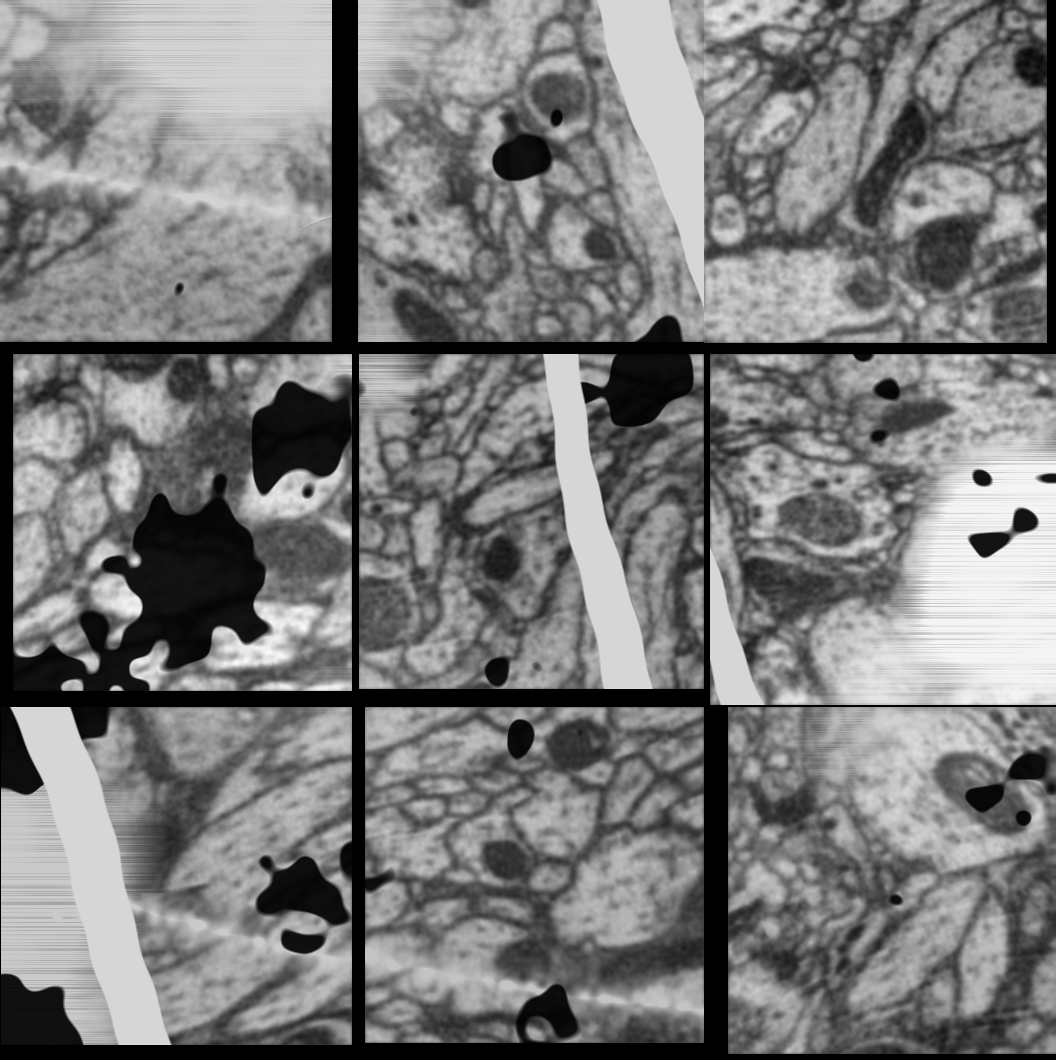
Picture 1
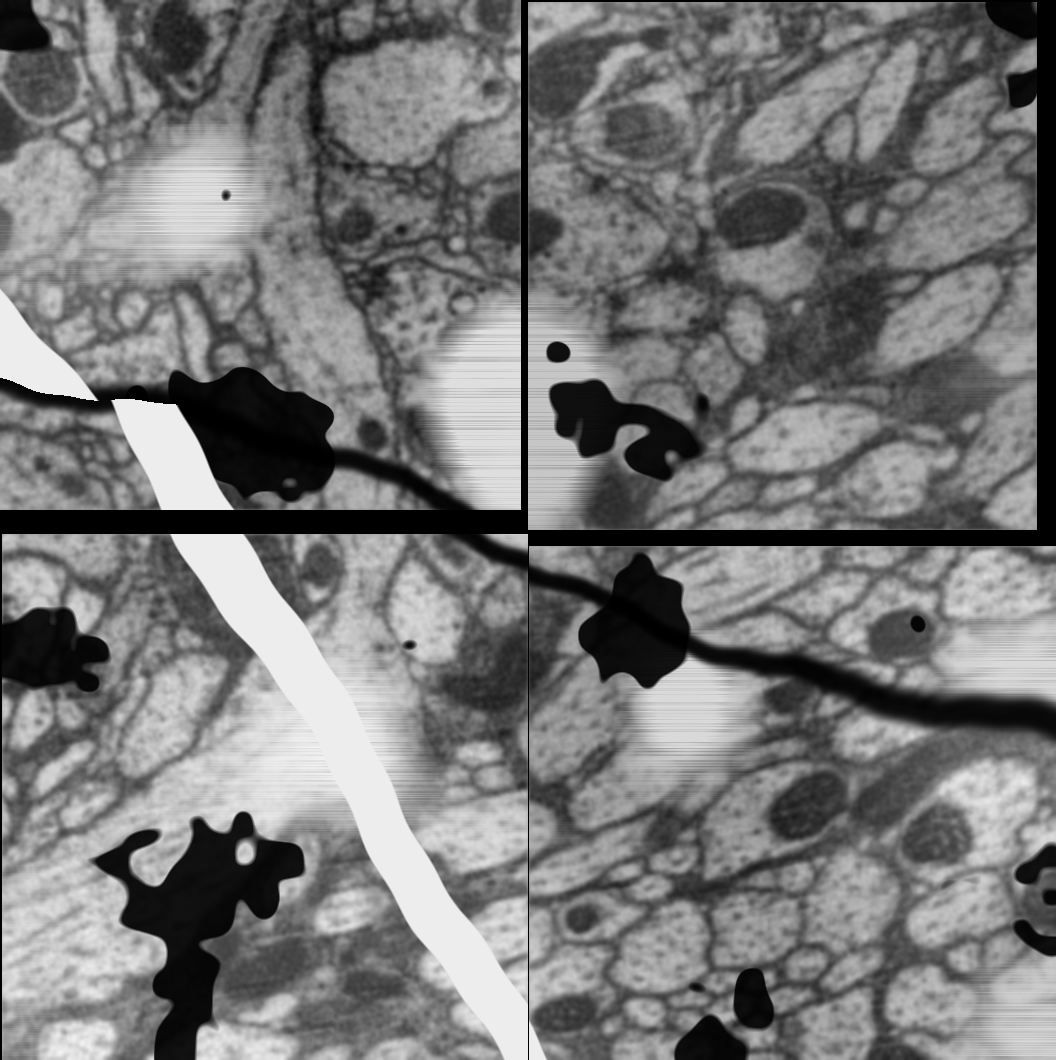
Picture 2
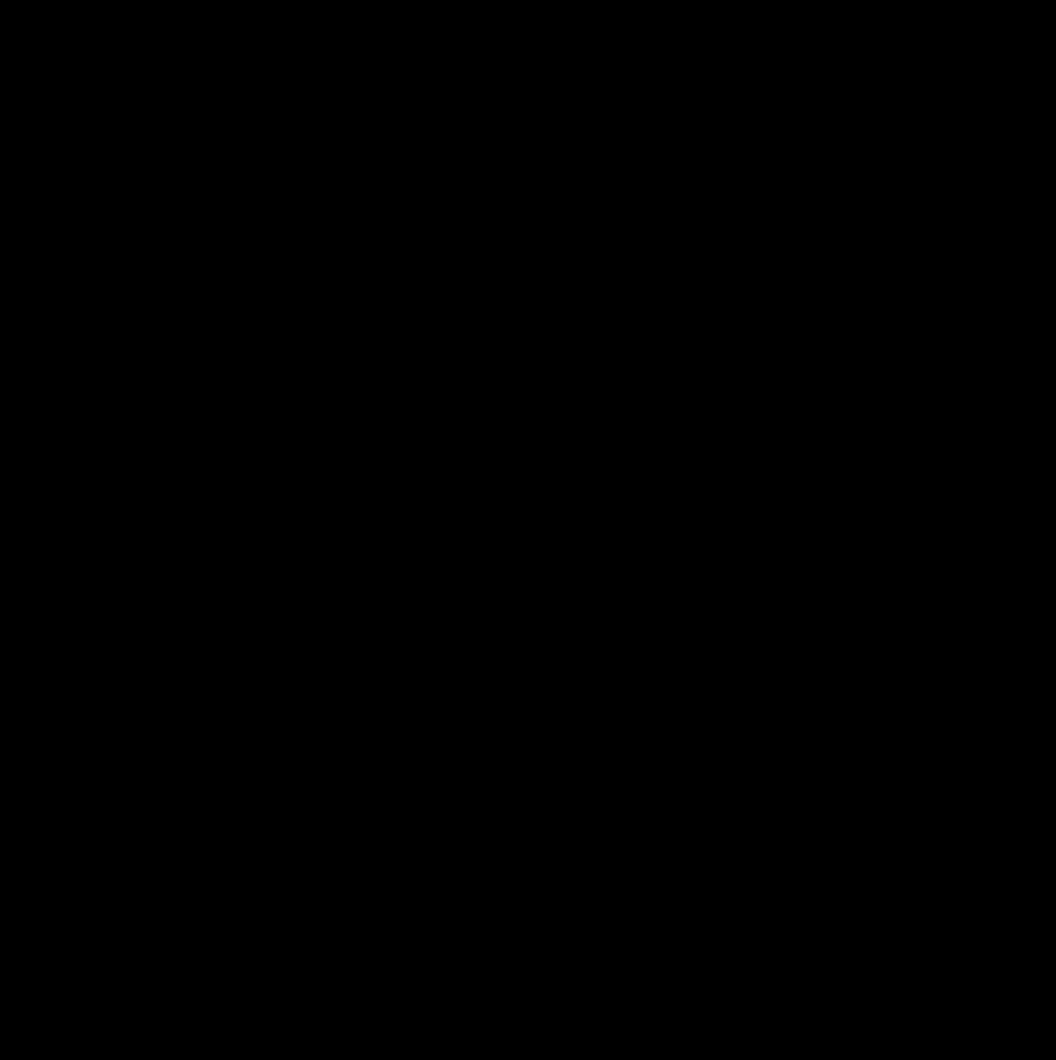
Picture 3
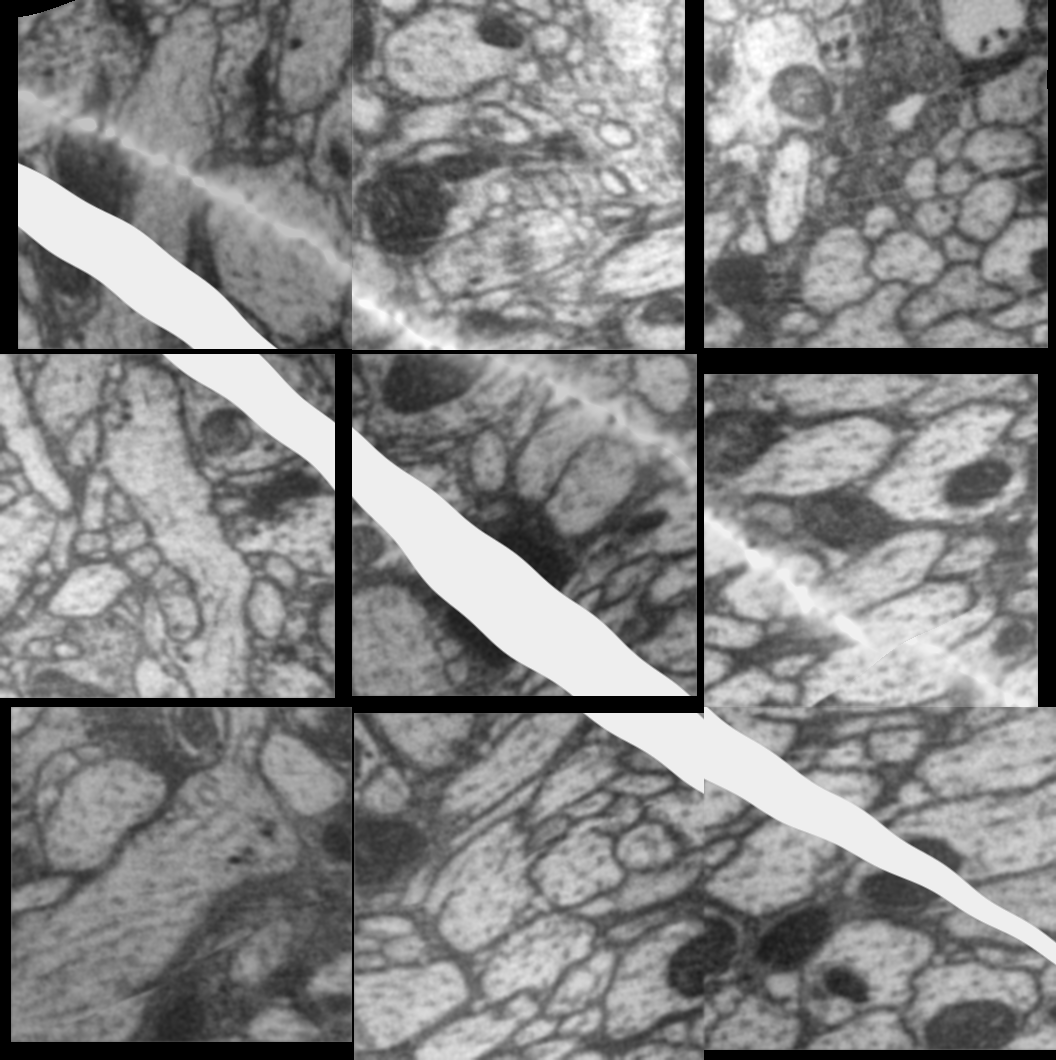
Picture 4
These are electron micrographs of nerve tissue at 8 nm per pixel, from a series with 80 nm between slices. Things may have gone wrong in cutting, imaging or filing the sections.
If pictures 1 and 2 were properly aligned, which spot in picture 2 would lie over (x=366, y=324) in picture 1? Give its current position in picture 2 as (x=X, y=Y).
(x=10, y=493)

